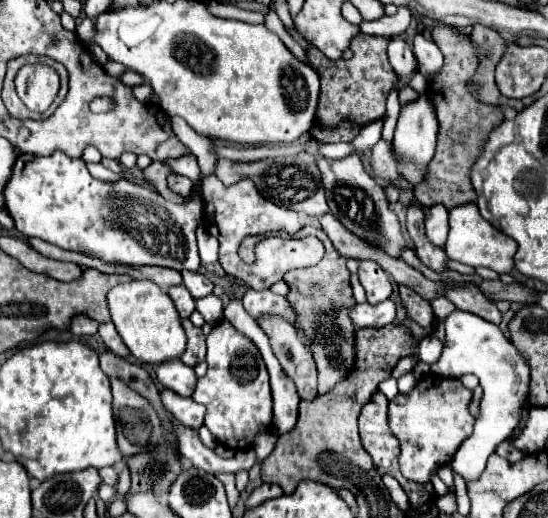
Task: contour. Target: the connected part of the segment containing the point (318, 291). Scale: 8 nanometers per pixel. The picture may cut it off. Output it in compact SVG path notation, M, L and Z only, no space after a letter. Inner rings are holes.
M304 226L294 238L302 236L316 236L322 240L326 248L324 258L314 266L286 272L284 280L290 286L288 300L298 314L300 328L312 340L312 356L318 366L318 394L326 394L326 390L332 390L354 364L354 324L348 318L348 308L354 304L354 298L346 258L332 248L328 236L316 226Z

